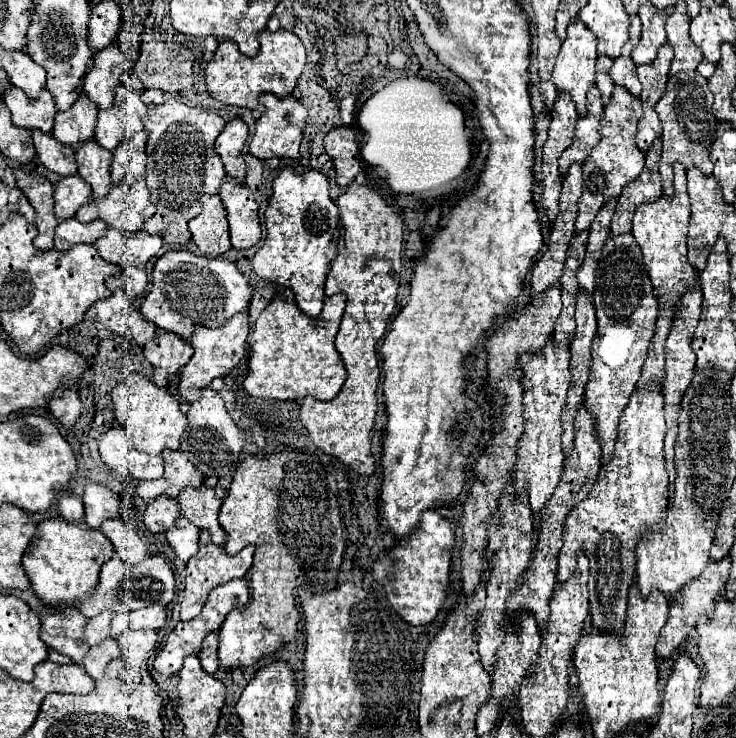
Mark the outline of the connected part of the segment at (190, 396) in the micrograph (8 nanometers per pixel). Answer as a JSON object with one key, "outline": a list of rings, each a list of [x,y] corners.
{"outline":[[[241,312],[241,314],[231,316],[219,328],[205,328],[205,326],[195,328],[193,338],[191,338],[191,346],[193,346],[195,354],[185,364],[185,368],[181,370],[179,394],[187,402],[199,400],[199,392],[203,388],[207,388],[213,378],[227,376],[239,364],[239,360],[243,358],[243,352],[245,352],[245,340],[247,340],[247,336],[249,336],[249,314],[247,312]]]}

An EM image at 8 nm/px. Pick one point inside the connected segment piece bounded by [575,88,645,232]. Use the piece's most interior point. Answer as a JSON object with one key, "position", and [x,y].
{"position":[617,161]}

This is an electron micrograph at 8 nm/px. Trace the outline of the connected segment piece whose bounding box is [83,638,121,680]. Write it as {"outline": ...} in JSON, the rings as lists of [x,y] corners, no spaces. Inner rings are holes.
{"outline":[[[107,638],[103,640],[103,644],[93,646],[87,656],[83,658],[83,668],[95,678],[101,680],[105,674],[105,668],[111,660],[121,658],[121,650],[119,650],[119,642],[115,638]]]}

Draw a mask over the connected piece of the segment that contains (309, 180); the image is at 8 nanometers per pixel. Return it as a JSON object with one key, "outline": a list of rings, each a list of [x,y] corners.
{"outline":[[[287,166],[273,182],[273,196],[265,210],[265,240],[253,258],[253,272],[267,282],[281,284],[295,292],[297,306],[307,316],[319,316],[325,300],[325,276],[335,258],[335,244],[341,236],[339,212],[329,198],[329,180],[323,172],[295,174]]]}

